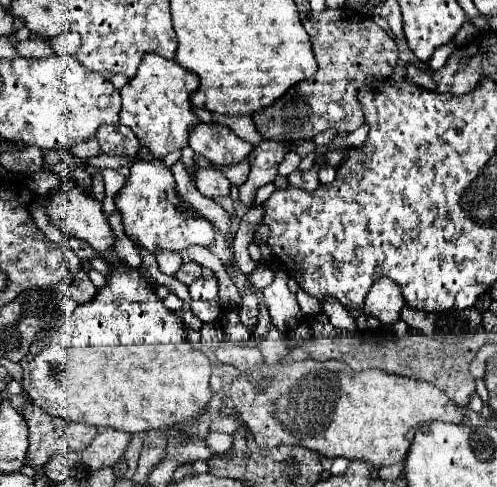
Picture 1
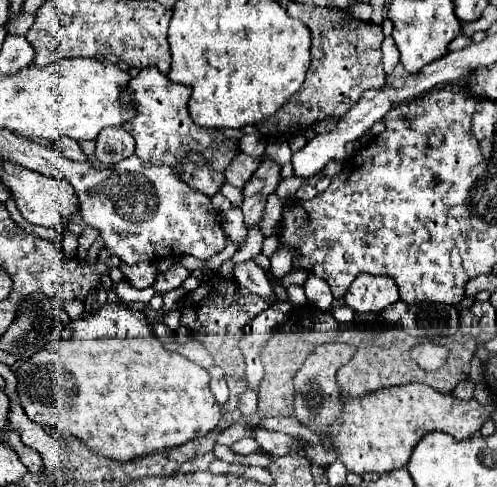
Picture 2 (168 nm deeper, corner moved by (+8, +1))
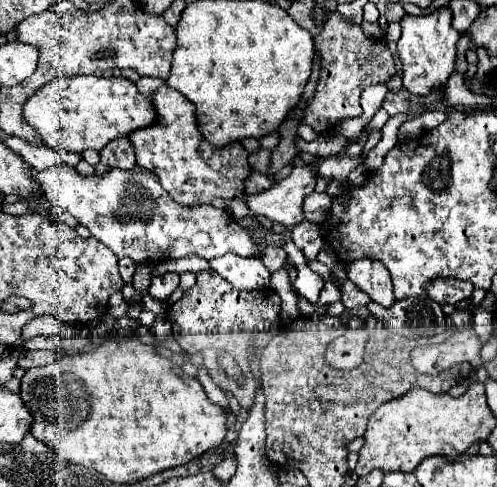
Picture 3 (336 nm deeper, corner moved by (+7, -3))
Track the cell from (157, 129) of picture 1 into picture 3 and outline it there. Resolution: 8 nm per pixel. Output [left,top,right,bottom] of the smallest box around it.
[129,76,249,206]

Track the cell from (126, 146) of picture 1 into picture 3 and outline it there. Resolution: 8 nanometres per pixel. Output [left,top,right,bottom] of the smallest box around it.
[101,138,135,168]

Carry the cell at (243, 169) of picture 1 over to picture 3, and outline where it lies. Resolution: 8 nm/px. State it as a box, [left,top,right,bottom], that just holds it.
[245,172,273,194]

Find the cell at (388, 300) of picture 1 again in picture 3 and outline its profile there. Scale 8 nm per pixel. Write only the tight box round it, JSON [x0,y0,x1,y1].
[347,260,395,306]

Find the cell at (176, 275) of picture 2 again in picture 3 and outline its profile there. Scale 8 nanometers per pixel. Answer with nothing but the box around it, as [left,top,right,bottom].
[151,272,179,300]

